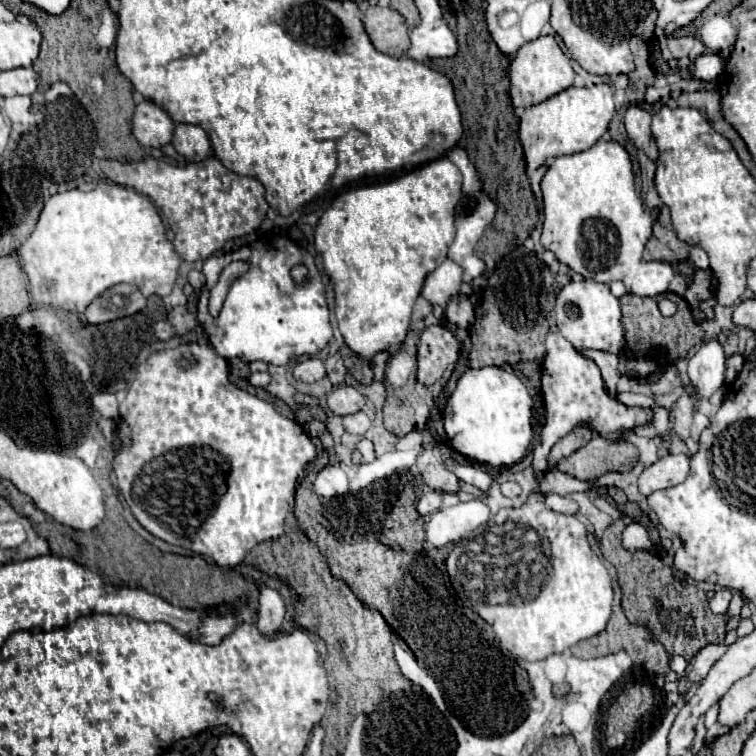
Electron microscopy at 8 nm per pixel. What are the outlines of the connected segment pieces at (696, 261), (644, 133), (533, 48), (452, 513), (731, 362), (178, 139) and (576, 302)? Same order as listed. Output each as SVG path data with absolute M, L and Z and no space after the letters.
M693 246L693 248L691 248L689 262L691 262L695 268L701 268L701 270L707 270L707 268L709 268L709 258L707 258L705 250L699 248L699 246Z
M629 106L625 114L625 128L627 128L629 140L655 162L657 146L651 134L651 114L639 106Z
M541 36L525 46L521 46L521 50L515 54L513 62L511 62L511 70L509 70L509 78L511 78L511 100L513 106L533 106L539 104L563 90L567 90L569 86L573 86L573 78L575 72L571 68L569 58L563 54L563 50L559 48L559 44L555 42L553 36Z
M479 498L439 508L437 512L431 514L427 522L427 540L433 546L447 546L451 542L459 542L469 532L483 526L489 518L491 510Z
M735 354L735 356L727 358L727 382L735 380L735 376L739 374L739 370L743 366L743 362L745 362L745 358L741 354Z
M177 124L173 134L173 146L189 162L201 162L211 156L211 142L201 126Z
M581 280L569 282L557 294L555 302L555 320L559 332L577 348L595 348L619 354L625 346L625 332L621 326L621 310L619 298L615 298L607 284L599 284L595 280Z

